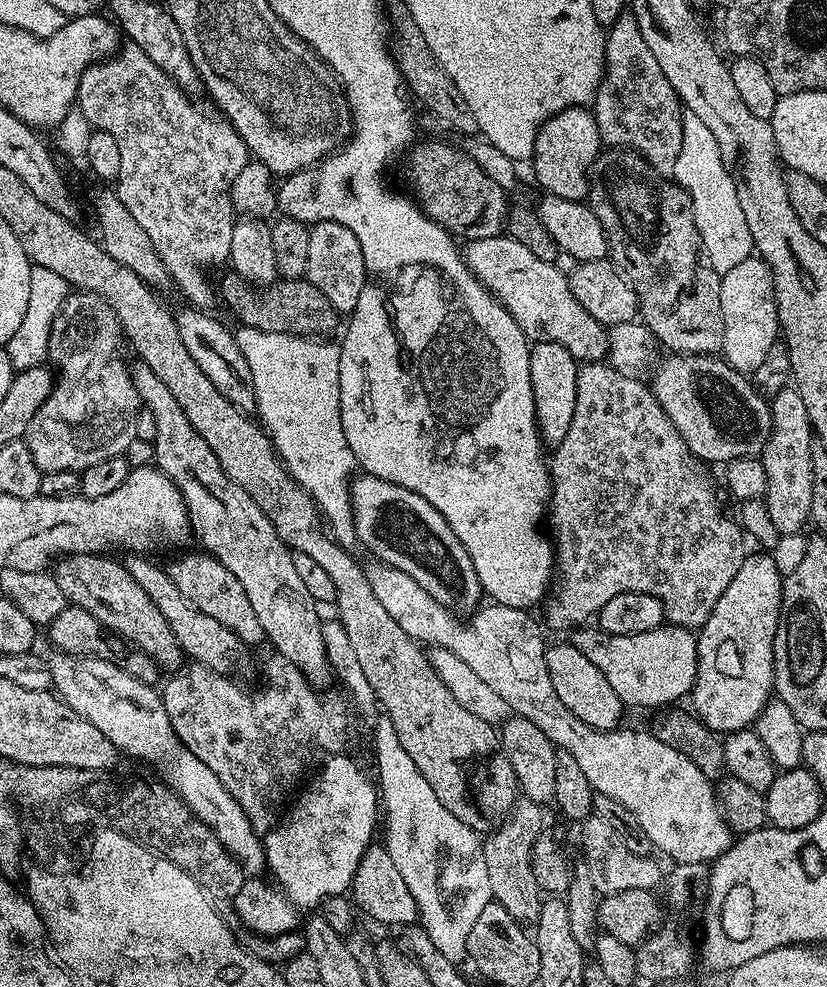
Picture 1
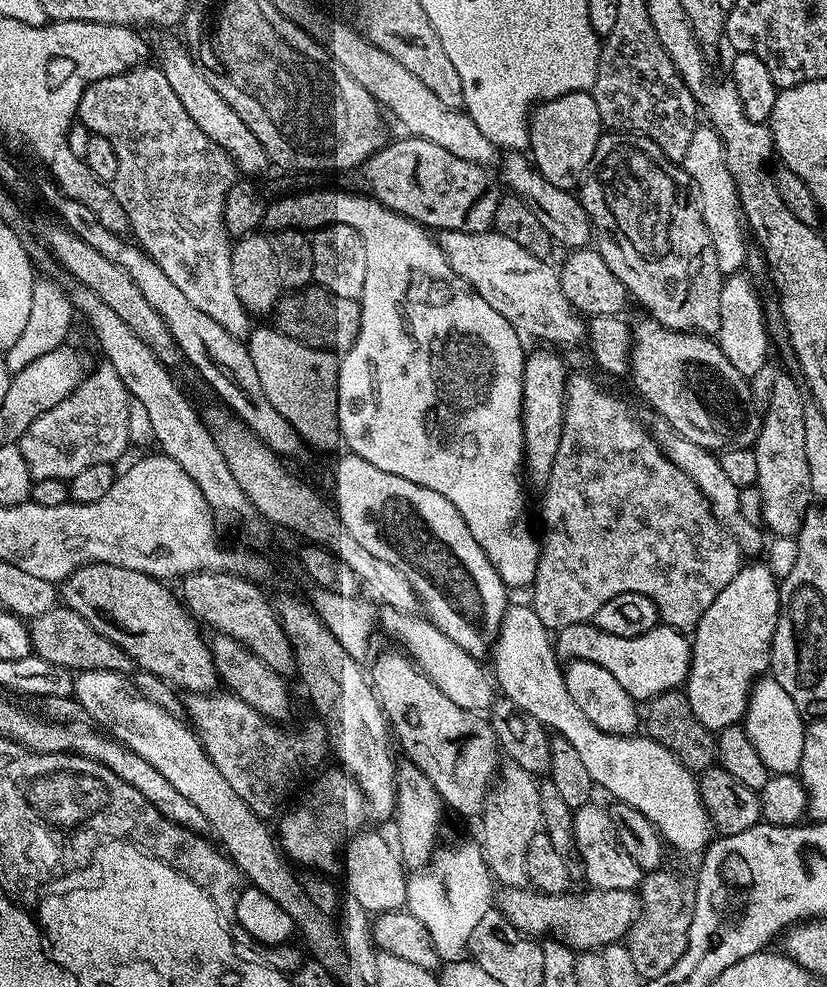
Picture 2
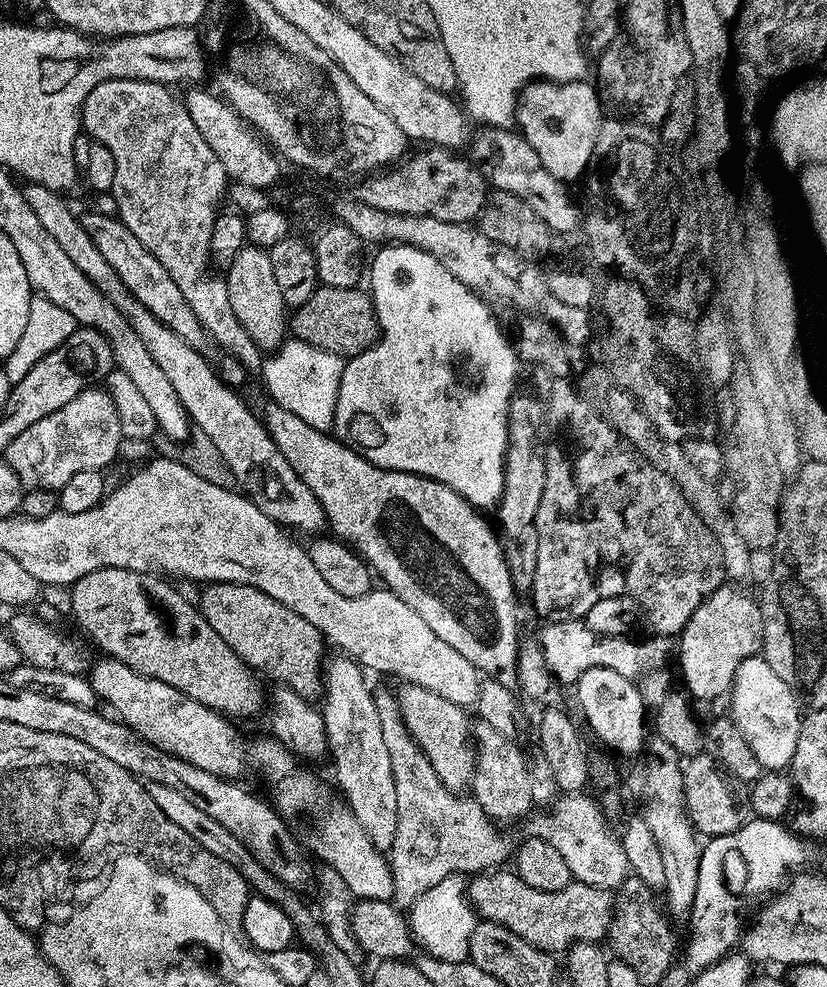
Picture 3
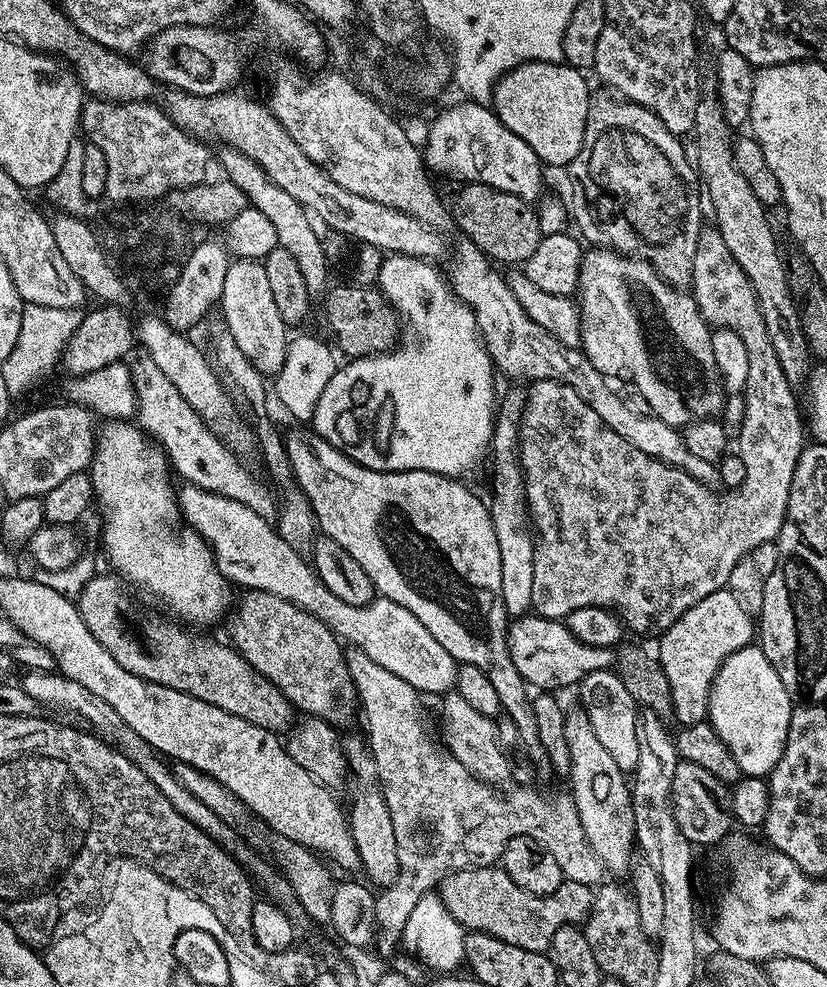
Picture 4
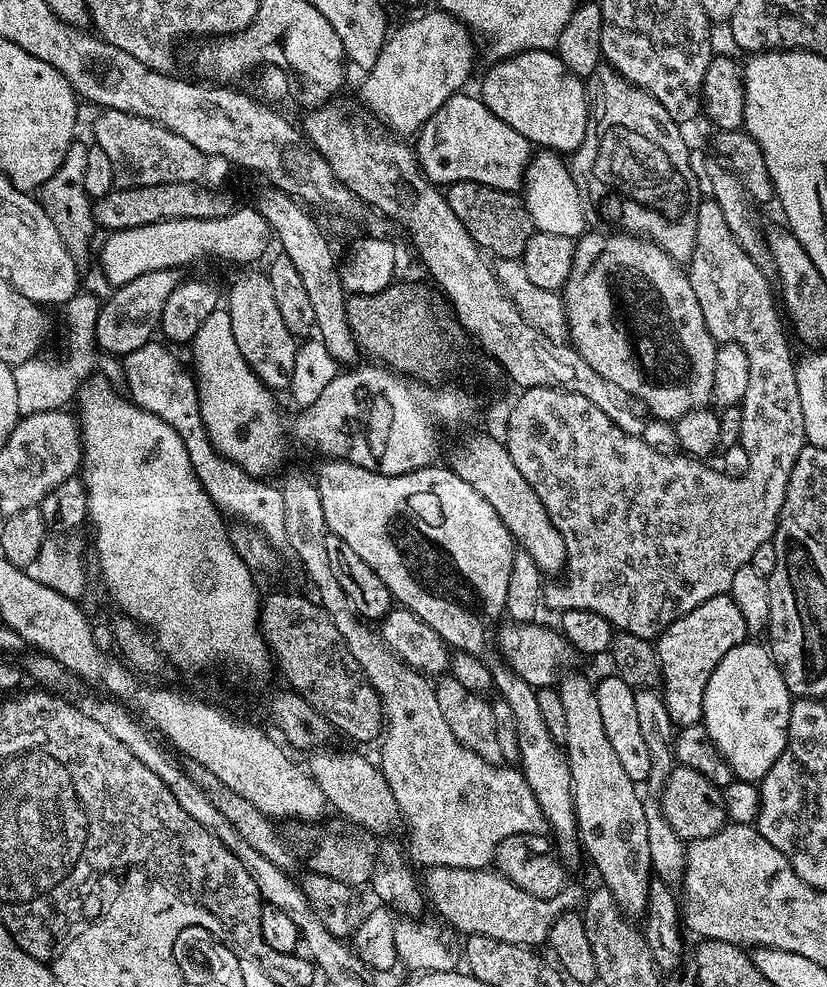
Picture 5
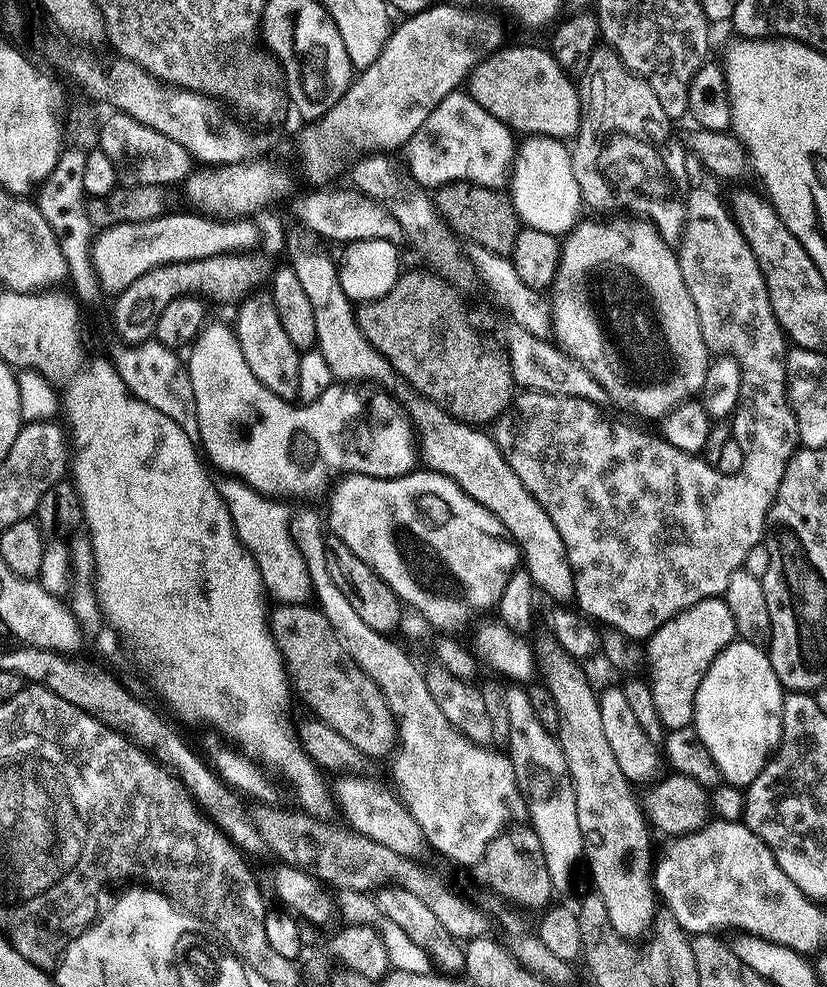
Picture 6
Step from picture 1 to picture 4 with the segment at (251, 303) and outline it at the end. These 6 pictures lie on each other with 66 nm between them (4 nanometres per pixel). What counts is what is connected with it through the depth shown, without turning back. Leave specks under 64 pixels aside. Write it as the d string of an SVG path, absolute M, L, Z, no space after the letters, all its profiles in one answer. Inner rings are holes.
M355 282L344 284L341 288L333 287L327 293L328 301L324 304L324 320L328 323L328 328L332 331L332 336L336 339L335 347L341 353L345 352L345 357L355 358L357 356L374 356L378 352L389 351L397 343L398 332L396 336L396 324L398 317L396 309L384 299L383 292L376 286L361 286Z

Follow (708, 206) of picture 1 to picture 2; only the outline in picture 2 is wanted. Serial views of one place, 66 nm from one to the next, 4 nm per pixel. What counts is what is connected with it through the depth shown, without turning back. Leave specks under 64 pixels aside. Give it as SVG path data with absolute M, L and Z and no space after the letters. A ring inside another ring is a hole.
M710 126L697 127L694 138L690 138L690 146L686 150L682 166L695 182L700 192L702 218L706 222L706 230L712 239L712 249L718 258L718 266L725 274L736 274L745 267L748 256L746 238L746 221L740 210L740 199L736 193L734 178L730 178L730 170L726 170L724 147L718 134Z

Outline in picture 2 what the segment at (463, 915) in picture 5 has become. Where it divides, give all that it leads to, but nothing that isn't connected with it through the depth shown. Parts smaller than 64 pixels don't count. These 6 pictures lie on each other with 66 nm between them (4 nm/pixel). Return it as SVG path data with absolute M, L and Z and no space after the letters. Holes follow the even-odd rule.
M501 887L494 896L494 908L505 916L519 932L533 938L551 936L572 947L573 951L595 951L627 937L640 913L640 898L634 890L587 889L586 894L574 892L550 895L531 887Z

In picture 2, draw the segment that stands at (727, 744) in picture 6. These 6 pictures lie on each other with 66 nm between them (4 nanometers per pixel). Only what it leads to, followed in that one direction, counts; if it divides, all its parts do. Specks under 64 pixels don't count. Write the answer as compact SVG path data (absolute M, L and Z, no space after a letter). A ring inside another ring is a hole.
M765 674L753 683L742 726L750 742L754 742L758 754L762 754L762 762L766 762L769 773L799 773L806 727L806 720L800 717L800 712L801 709L794 702L794 698L790 698L790 694L786 694L786 690L778 686L775 676Z

